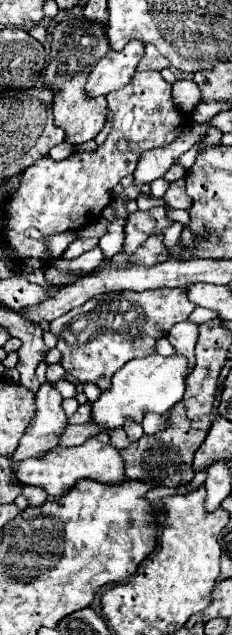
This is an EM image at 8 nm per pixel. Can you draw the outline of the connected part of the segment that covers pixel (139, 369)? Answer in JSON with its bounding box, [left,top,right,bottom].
[93,350,189,432]

